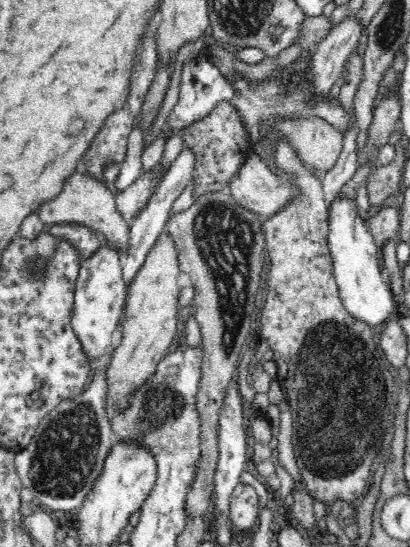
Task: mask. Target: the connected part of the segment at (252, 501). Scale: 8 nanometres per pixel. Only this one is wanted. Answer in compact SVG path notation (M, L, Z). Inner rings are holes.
M239 484L230 498L231 522L237 530L257 527L261 507L255 488L249 484Z

